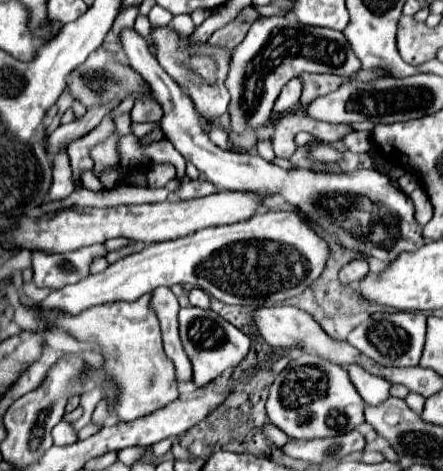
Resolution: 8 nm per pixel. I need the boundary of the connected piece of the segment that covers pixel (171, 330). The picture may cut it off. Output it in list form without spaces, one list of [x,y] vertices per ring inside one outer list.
[[[157,288],[157,290],[153,290],[151,306],[161,322],[165,354],[173,360],[175,370],[177,370],[177,378],[189,380],[191,378],[191,362],[189,362],[187,354],[183,352],[183,346],[179,340],[179,322],[177,322],[179,302],[177,302],[177,296],[171,292],[171,288]]]

